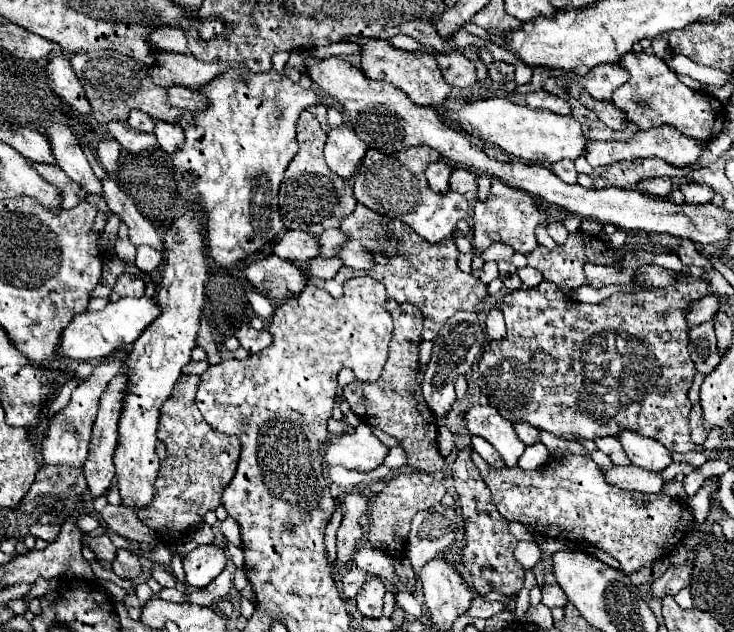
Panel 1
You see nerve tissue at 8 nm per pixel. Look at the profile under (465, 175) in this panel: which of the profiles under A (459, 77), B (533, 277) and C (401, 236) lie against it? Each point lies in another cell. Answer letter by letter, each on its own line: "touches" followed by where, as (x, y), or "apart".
A: apart
B: apart
C: apart

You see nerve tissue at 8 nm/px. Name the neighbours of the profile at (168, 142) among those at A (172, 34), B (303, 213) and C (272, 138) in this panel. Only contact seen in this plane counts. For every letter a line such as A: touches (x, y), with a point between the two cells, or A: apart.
A: apart
B: apart
C: touches (184, 138)

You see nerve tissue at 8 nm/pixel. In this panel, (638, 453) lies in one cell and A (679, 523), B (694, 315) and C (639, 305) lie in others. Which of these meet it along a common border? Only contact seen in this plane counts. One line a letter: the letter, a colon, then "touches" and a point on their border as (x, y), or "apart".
A: apart
B: apart
C: touches (647, 437)

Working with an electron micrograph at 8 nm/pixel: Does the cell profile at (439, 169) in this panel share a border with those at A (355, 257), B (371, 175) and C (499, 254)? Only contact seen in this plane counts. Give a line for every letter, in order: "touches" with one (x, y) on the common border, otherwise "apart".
A: apart
B: touches (428, 183)
C: apart

